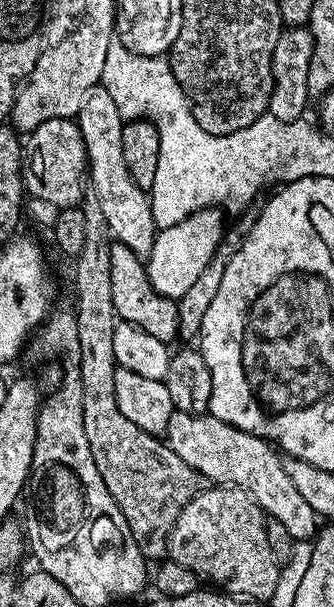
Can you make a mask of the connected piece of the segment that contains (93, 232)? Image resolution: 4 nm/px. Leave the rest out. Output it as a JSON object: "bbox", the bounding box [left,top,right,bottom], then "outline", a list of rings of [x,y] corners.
{"bbox":[72,195,203,562],"outline":[[[86,195],[83,201],[83,218],[87,218],[87,240],[83,242],[83,248],[79,250],[79,254],[72,261],[73,264],[73,296],[77,299],[77,308],[75,307],[75,315],[77,317],[77,346],[75,349],[75,363],[81,371],[81,389],[83,390],[83,431],[87,433],[87,446],[91,446],[91,458],[95,458],[95,466],[99,466],[99,474],[103,478],[103,486],[107,486],[107,490],[111,494],[111,498],[115,498],[115,502],[119,506],[119,510],[123,514],[123,518],[127,518],[127,526],[131,530],[131,534],[135,538],[135,542],[139,546],[139,550],[144,554],[146,561],[157,562],[168,553],[169,535],[175,526],[175,522],[179,518],[179,514],[185,508],[187,502],[191,502],[197,493],[202,491],[203,480],[197,475],[191,466],[187,466],[187,462],[183,462],[183,458],[179,458],[179,454],[175,454],[168,446],[164,439],[152,436],[147,430],[139,430],[139,426],[135,426],[135,422],[131,422],[124,414],[119,411],[119,402],[115,402],[115,374],[113,371],[117,368],[117,359],[115,358],[115,342],[113,335],[115,334],[115,326],[119,322],[117,319],[117,311],[115,310],[115,302],[111,302],[111,256],[109,254],[109,245],[111,237],[109,227],[103,218],[103,210],[99,210],[99,198],[93,195]]]}

